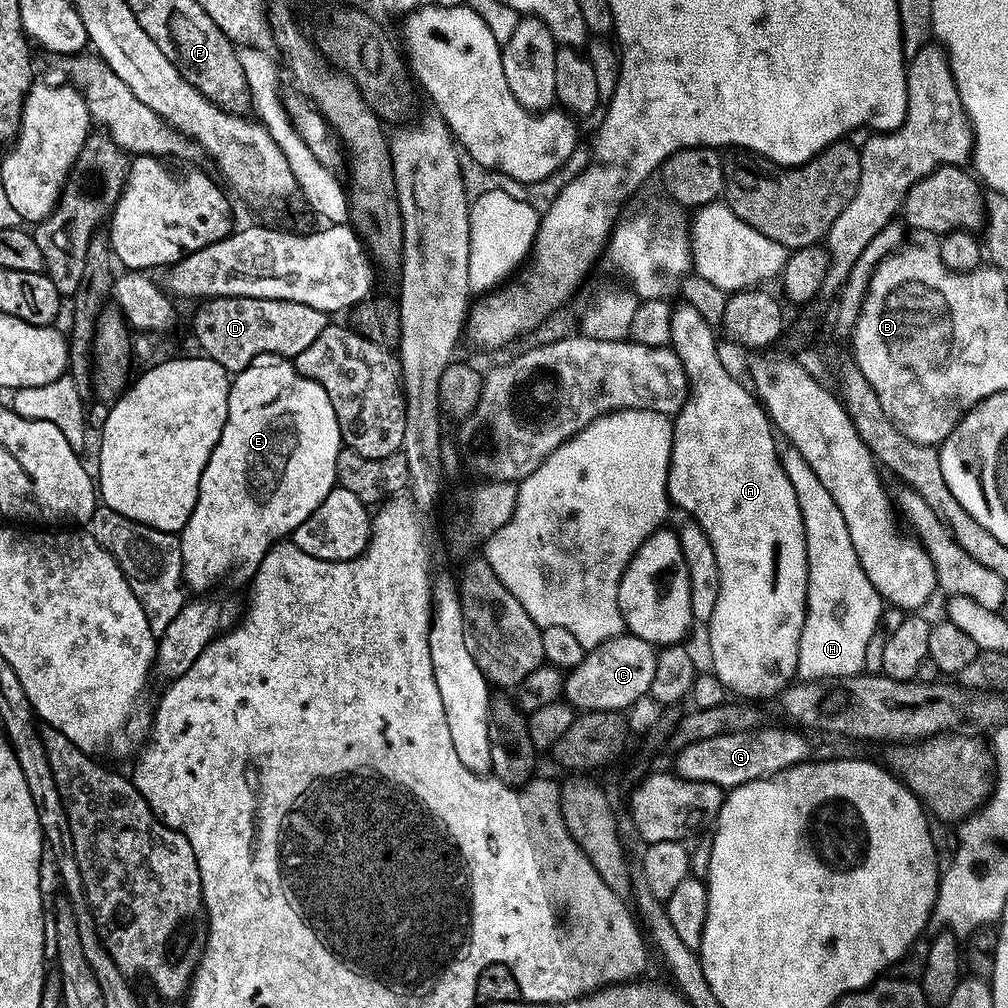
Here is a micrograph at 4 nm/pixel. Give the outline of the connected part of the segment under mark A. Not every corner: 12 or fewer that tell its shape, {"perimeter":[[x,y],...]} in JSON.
{"perimeter":[[692,304],[668,498],[710,538],[710,670],[797,679],[807,540],[777,433]]}

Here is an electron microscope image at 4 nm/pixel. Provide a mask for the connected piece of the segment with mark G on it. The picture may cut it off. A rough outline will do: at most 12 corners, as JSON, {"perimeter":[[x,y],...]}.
{"perimeter":[[763,726],[694,742],[675,775],[725,790],[812,752],[795,727]]}

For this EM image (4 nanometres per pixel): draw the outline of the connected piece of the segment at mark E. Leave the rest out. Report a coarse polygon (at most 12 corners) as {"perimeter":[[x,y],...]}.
{"perimeter":[[284,358],[228,385],[178,534],[208,591],[337,487],[330,394]]}

